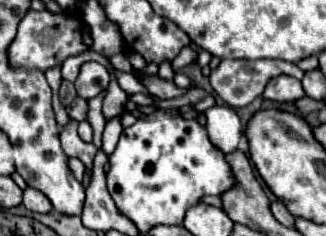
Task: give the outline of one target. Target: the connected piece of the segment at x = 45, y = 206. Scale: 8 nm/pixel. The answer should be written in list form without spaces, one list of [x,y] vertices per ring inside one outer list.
[[[26,188],[24,190],[24,202],[22,202],[28,210],[32,210],[32,212],[42,212],[42,214],[46,214],[46,212],[52,212],[52,204],[50,204],[50,200],[40,192],[40,190],[36,190],[36,188]]]

